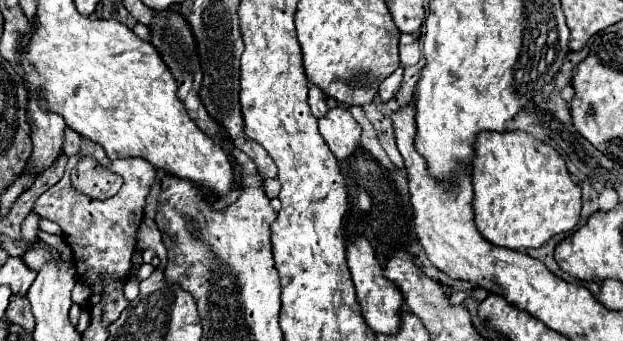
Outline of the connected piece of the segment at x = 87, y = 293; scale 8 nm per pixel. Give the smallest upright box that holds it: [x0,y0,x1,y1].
[72,282,92,306]

